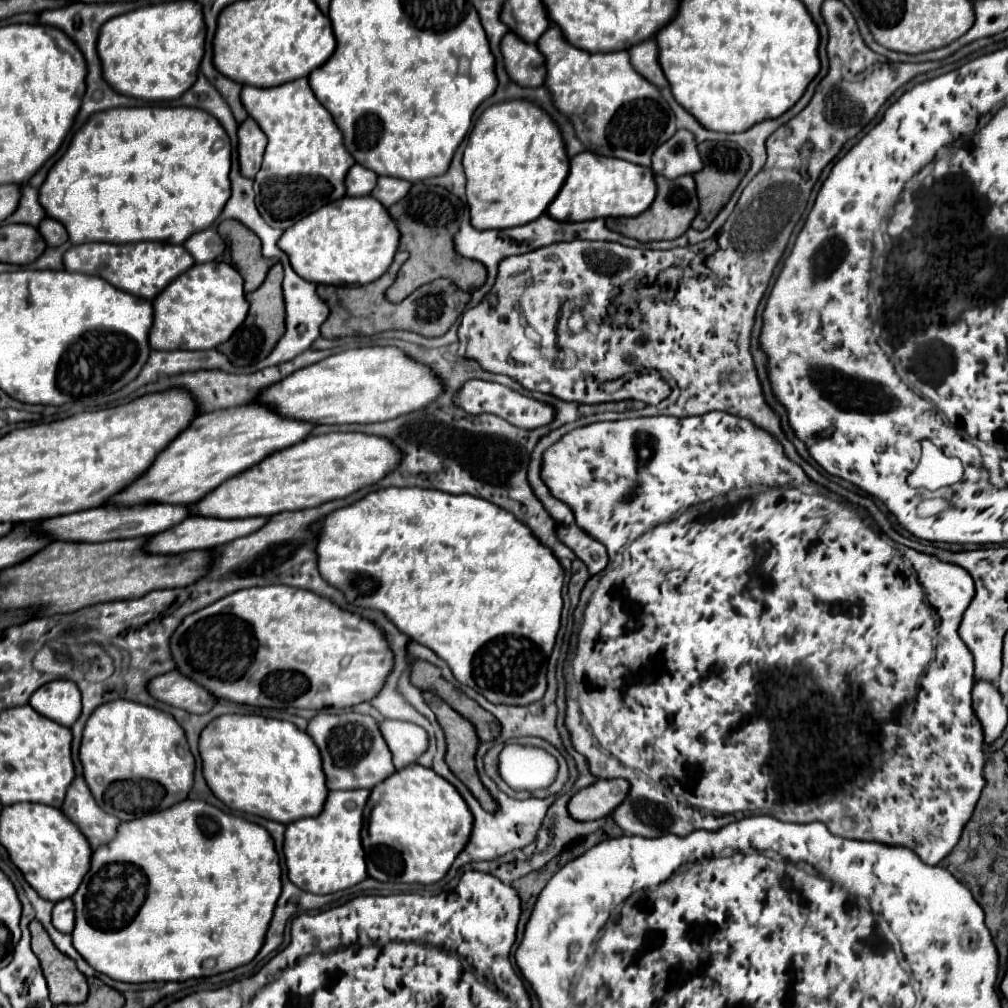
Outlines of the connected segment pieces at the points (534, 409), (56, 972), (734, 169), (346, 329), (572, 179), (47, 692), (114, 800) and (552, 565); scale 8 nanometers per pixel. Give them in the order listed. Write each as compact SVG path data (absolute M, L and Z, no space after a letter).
M468 381L462 391L456 395L456 403L460 403L460 407L464 407L468 413L494 413L500 415L502 419L506 419L508 423L516 425L516 427L524 427L524 429L536 429L536 427L544 427L550 425L556 419L556 407L526 395L520 395L504 385L496 385L490 381Z
M34 919L30 923L32 933L32 951L38 955L44 977L50 989L50 1001L60 1003L82 1003L88 997L86 977L78 971L76 963L58 951L58 947L48 939L48 933Z
M706 141L706 143L700 143L698 147L700 147L700 155L704 159L704 169L694 175L696 191L698 191L698 199L700 199L700 213L692 221L692 229L704 231L704 229L708 229L712 219L720 213L720 209L730 201L734 189L738 187L738 183L750 169L750 157L740 145L730 143L730 141Z
M400 251L390 265L388 273L384 273L378 281L368 283L364 287L332 287L332 285L318 285L320 297L330 307L330 315L322 325L322 337L334 339L334 337L346 337L346 335L374 335L388 329L408 329L414 333L420 333L424 337L438 337L444 335L450 325L458 319L458 315L464 311L466 303L470 301L470 293L462 291L452 283L452 279L434 279L422 287L418 287L408 299L394 305L386 299L386 289L394 283L396 271L400 265L408 259L406 251Z
M584 151L570 159L568 179L560 189L560 193L556 195L556 199L550 203L546 213L550 213L552 219L560 221L590 221L596 217L633 217L644 213L654 199L656 199L656 181L650 167L642 167L616 157L604 157L594 151Z
M56 679L40 687L32 697L30 705L44 717L64 725L72 727L72 723L78 719L82 709L82 693L76 683L66 679Z
M128 699L108 701L90 715L80 761L96 803L122 821L164 811L184 801L194 785L194 757L178 721L170 713Z
M380 489L374 493L368 493L364 499L356 501L354 505L342 507L328 515L328 523L324 523L324 535L320 535L318 549L320 553L320 573L328 583L334 587L340 587L340 591L346 595L346 599L358 607L372 607L380 609L388 615L388 619L410 639L418 641L420 645L426 645L432 649L440 659L444 659L454 673L454 677L462 683L484 695L492 703L502 705L530 705L534 701L540 701L546 693L548 681L546 681L546 659L550 657L556 635L560 631L560 617L562 617L562 579L564 569L558 563L558 559L544 547L524 523L520 523L512 513L486 503L480 497L474 495L450 495L442 491L424 491L424 489Z

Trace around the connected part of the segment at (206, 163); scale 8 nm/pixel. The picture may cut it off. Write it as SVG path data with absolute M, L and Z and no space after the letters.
M118 107L112 111L102 111L100 115L92 115L92 119L88 119L88 123L72 137L70 147L50 169L44 185L40 187L40 203L44 205L46 215L52 215L52 219L60 219L60 223L64 223L72 245L90 243L88 239L106 239L108 243L114 243L114 241L122 241L122 243L138 243L138 241L184 243L196 231L210 227L222 213L226 201L232 195L230 167L232 167L230 137L226 135L226 131L218 123L218 119L212 119L212 115L208 115L206 111L200 111L196 107Z

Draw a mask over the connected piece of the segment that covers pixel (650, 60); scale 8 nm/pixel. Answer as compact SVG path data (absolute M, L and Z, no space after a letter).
M648 39L636 47L630 49L632 51L632 65L636 67L636 71L640 71L640 75L644 75L650 83L656 83L656 87L668 87L668 79L664 77L664 71L660 69L658 63L658 43L656 39Z

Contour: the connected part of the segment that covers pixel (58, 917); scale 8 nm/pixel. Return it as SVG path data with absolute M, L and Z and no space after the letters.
M64 899L56 903L56 911L52 911L52 923L56 923L58 931L72 933L74 929L74 903L72 899Z

